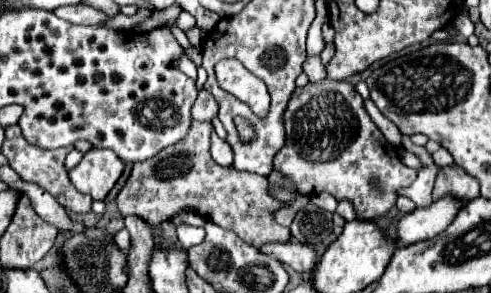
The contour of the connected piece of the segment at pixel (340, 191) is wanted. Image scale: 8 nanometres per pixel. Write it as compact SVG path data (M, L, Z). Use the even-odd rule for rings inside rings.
M324 78L322 82L308 84L306 88L296 90L294 98L290 100L290 106L286 108L286 146L276 154L276 158L274 158L274 168L280 170L280 172L288 178L288 184L294 186L300 194L320 194L320 192L328 192L328 194L332 194L336 200L350 200L350 202L354 204L354 208L356 208L358 218L366 220L366 218L376 218L376 216L384 216L386 212L390 212L390 208L396 206L398 190L400 190L400 188L408 188L408 186L416 180L416 170L404 166L404 164L392 154L392 150L394 150L394 148L388 146L388 140L382 136L382 132L378 130L378 126L370 120L370 116L368 116L368 112L366 112L366 108L364 108L364 100L362 100L362 96L356 92L354 84L350 84L350 82L334 82L334 80L330 80L330 78Z

